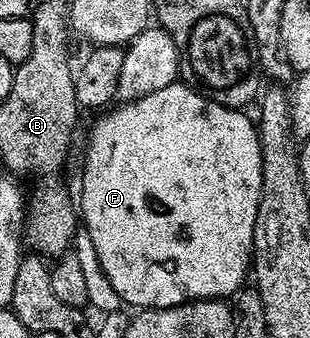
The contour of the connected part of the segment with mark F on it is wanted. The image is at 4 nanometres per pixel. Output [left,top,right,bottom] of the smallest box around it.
[78,83,262,311]

